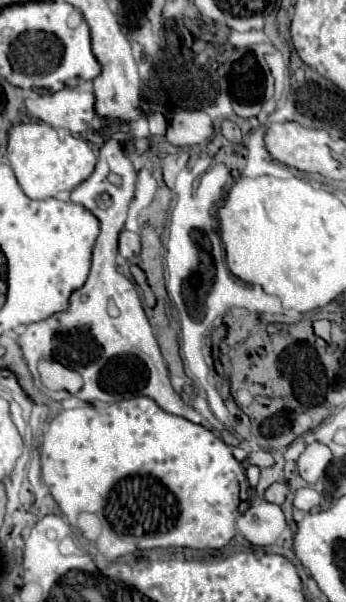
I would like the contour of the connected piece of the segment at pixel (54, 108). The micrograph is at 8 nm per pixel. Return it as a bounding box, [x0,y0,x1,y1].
[25,88,95,134]

